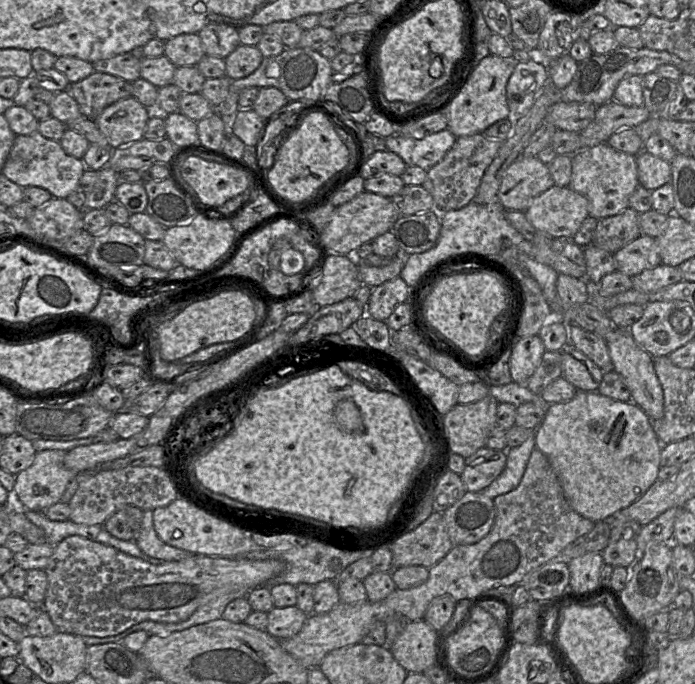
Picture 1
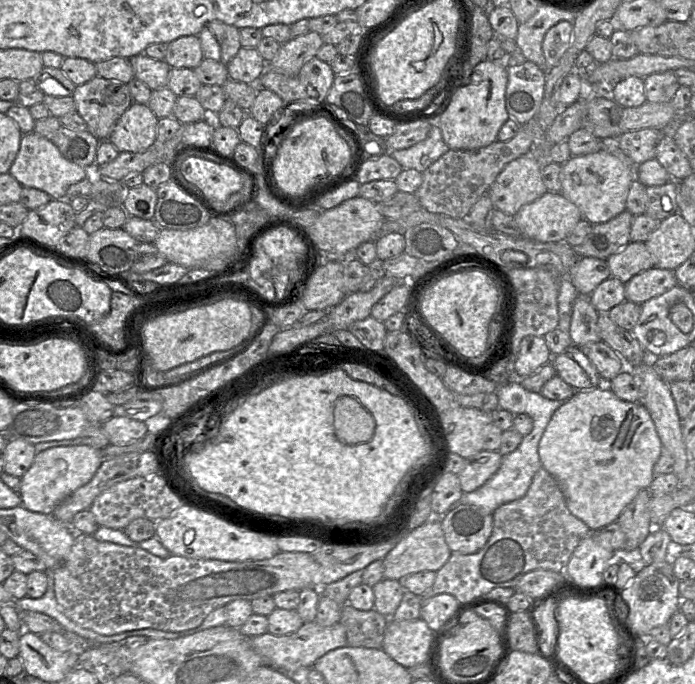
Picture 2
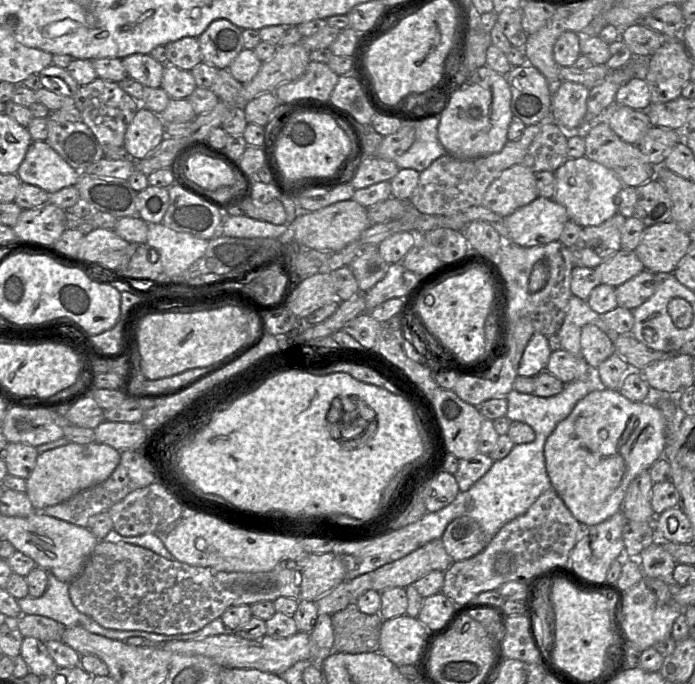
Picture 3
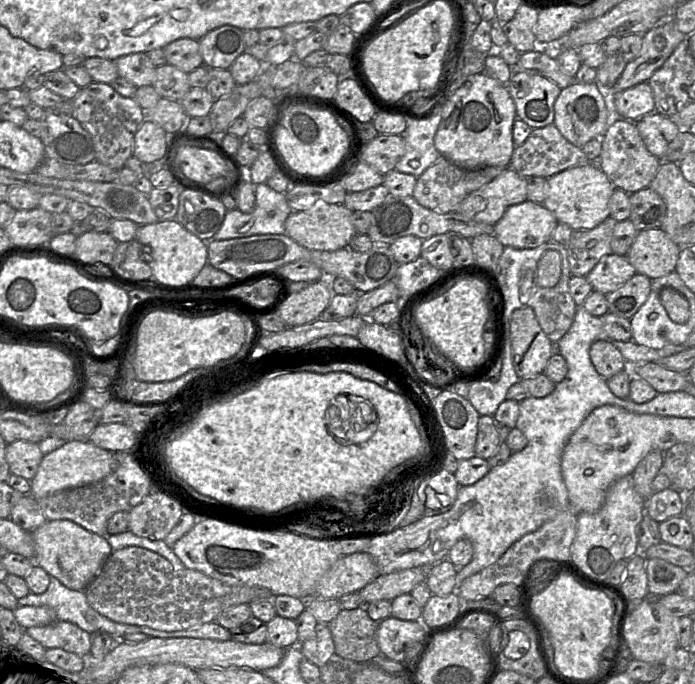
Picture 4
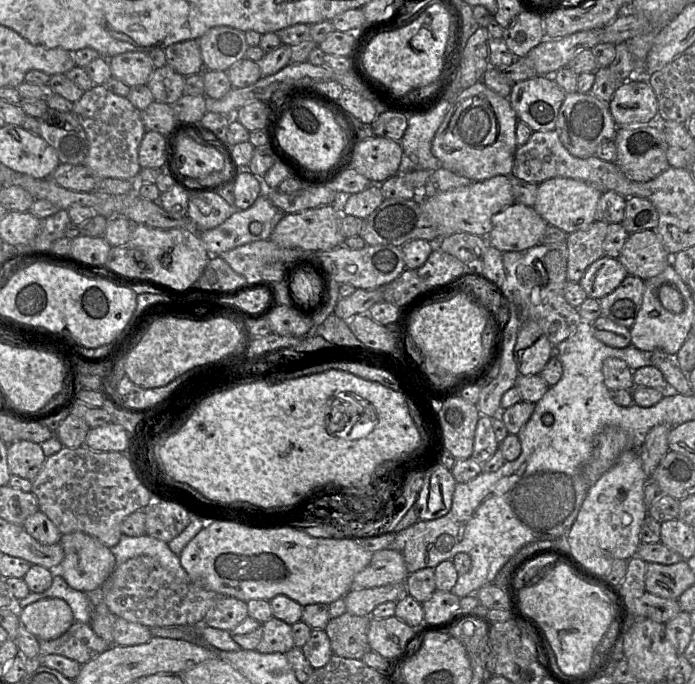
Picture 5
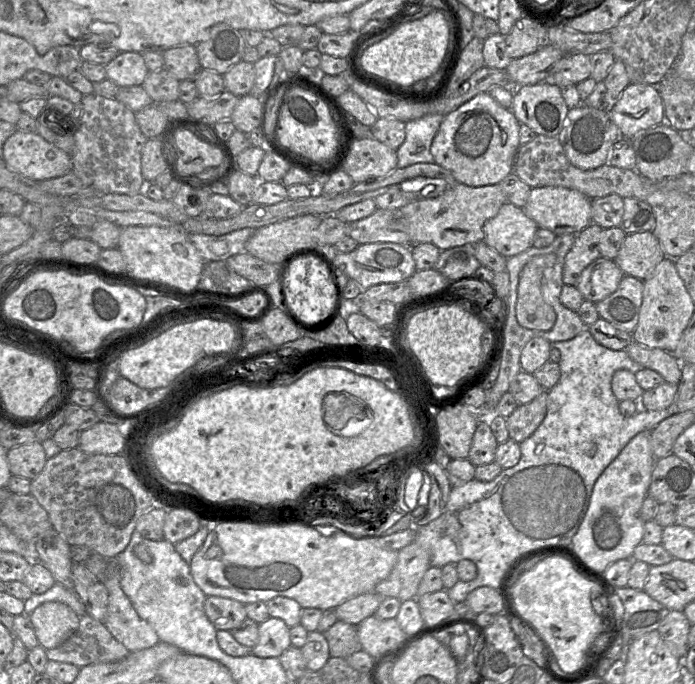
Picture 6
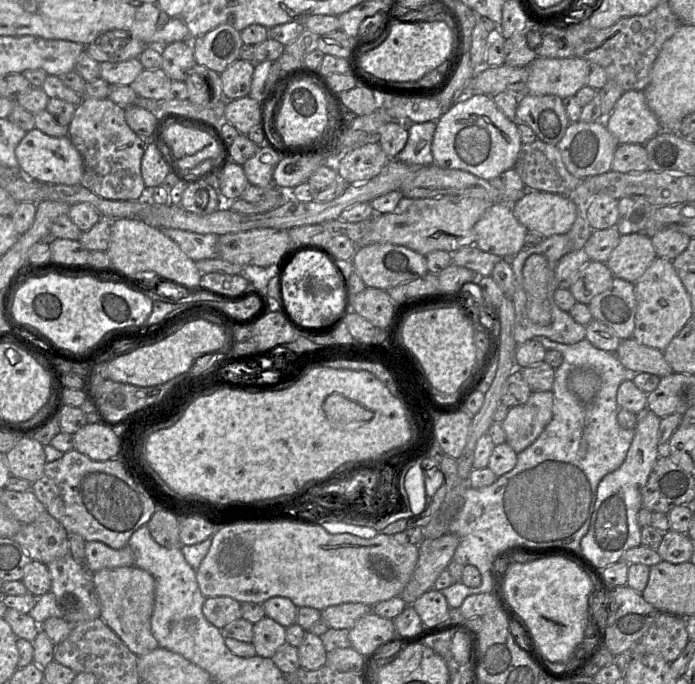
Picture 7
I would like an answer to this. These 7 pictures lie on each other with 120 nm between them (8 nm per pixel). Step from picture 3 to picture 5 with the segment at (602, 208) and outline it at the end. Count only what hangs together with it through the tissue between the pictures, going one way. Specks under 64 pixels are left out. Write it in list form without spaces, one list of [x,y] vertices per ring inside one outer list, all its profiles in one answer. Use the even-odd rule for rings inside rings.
[[[555,177],[538,185],[533,208],[548,225],[556,226],[570,234],[597,220],[597,205],[601,195],[602,192],[584,181]]]

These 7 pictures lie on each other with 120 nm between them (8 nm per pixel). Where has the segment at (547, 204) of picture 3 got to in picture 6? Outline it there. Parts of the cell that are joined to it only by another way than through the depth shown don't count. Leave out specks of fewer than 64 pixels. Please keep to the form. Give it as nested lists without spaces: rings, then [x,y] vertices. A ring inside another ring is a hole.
[[[509,202],[483,226],[483,242],[505,258],[518,255],[532,246],[539,226],[523,211]]]

